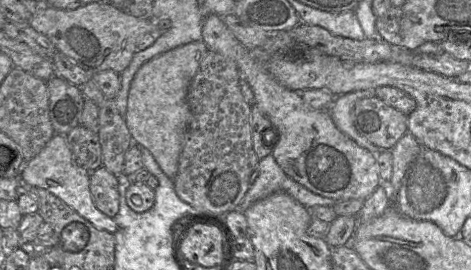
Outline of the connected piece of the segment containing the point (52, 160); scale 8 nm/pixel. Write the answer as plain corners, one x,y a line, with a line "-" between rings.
55,133
34,158
24,163
19,178
24,186
39,187
55,195
95,227
112,234
117,231
115,221
95,206
89,187
90,172
76,163
66,135

